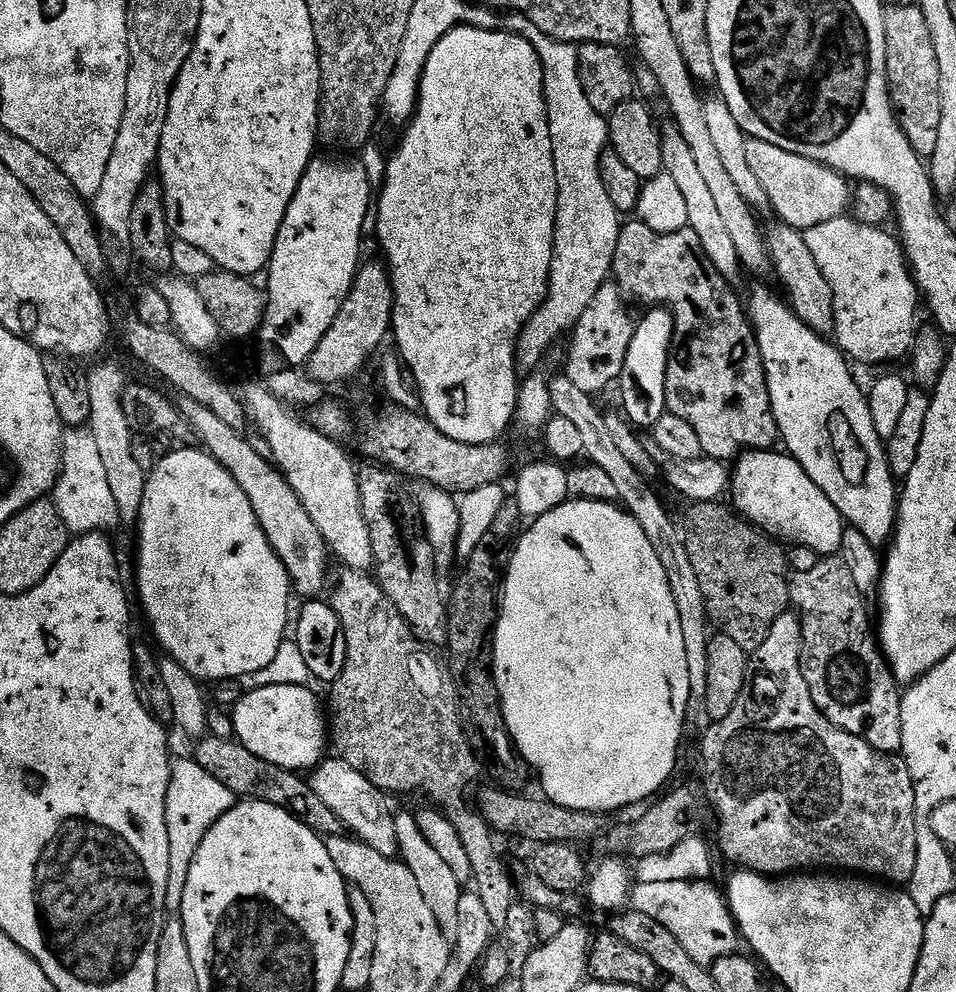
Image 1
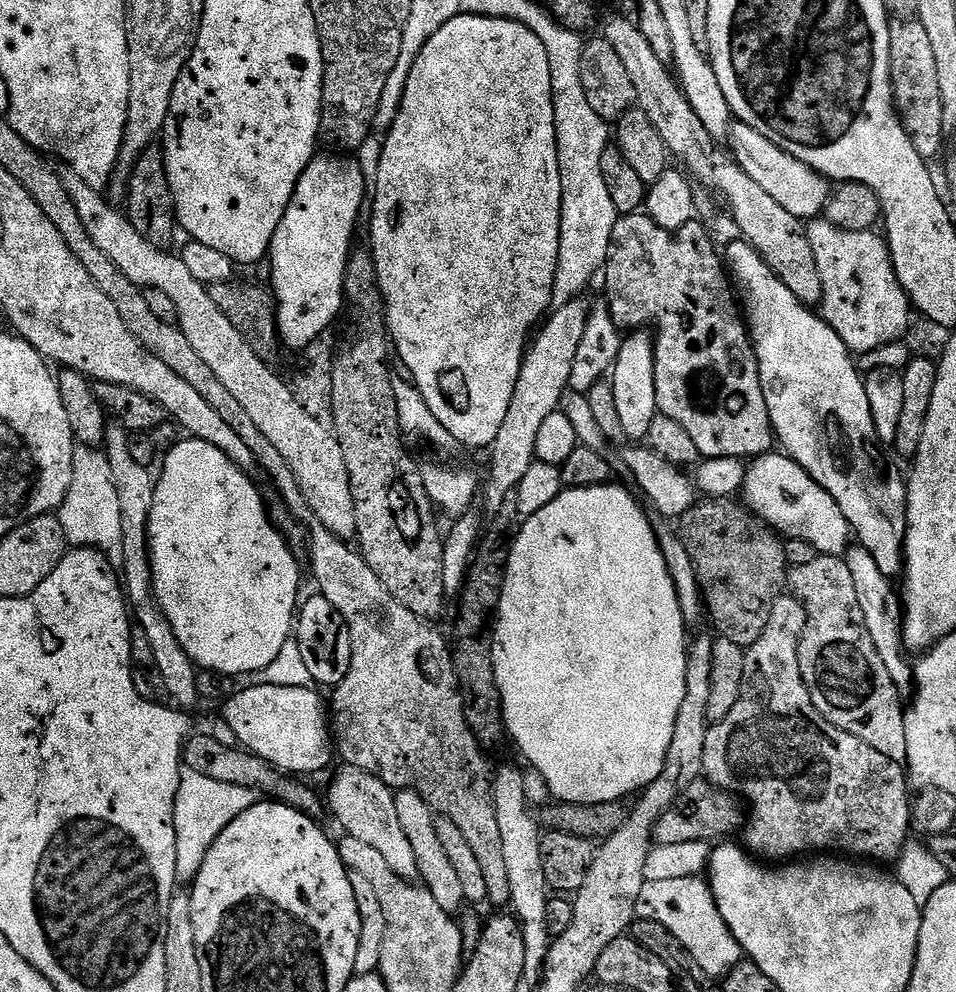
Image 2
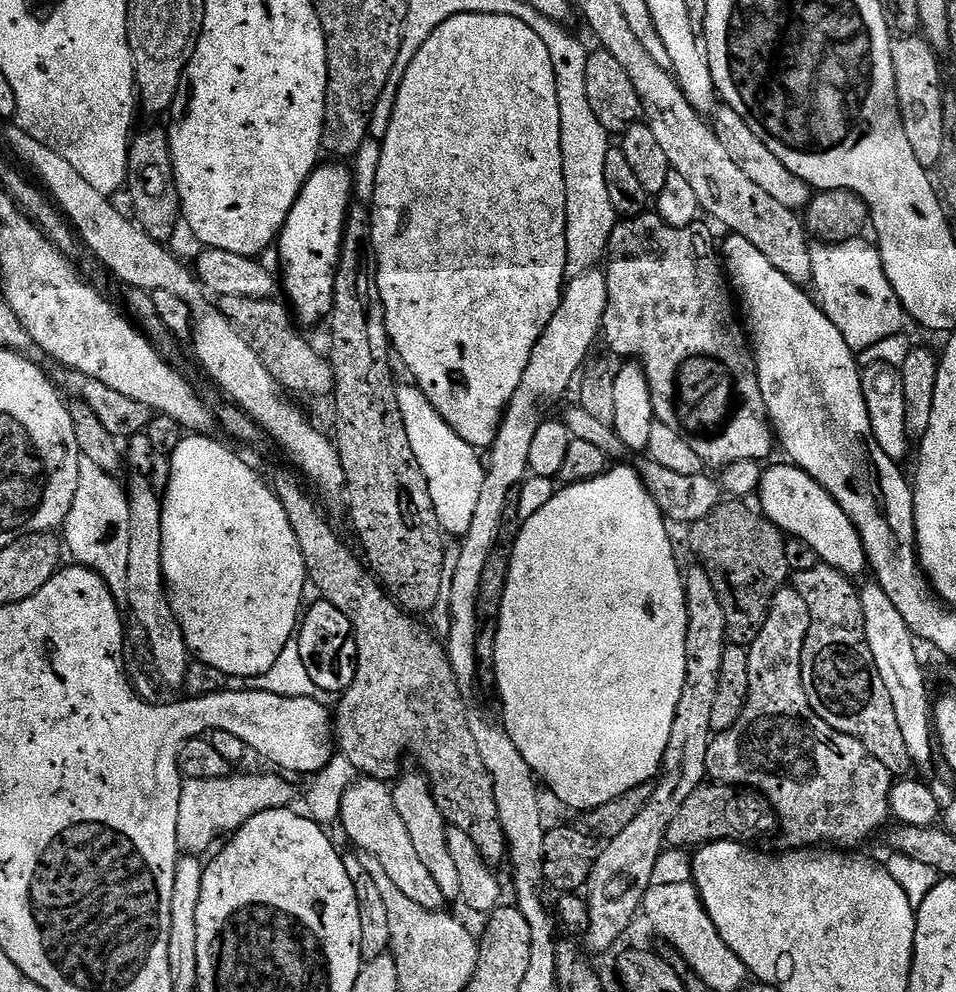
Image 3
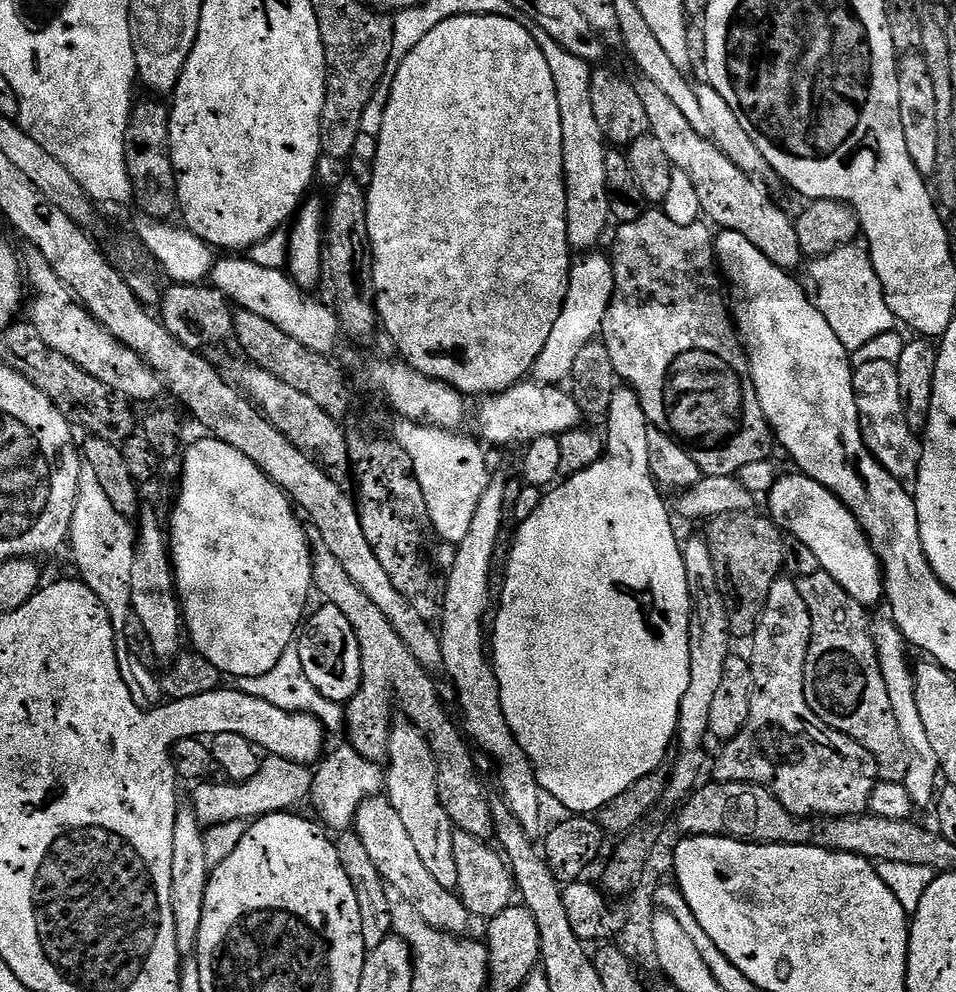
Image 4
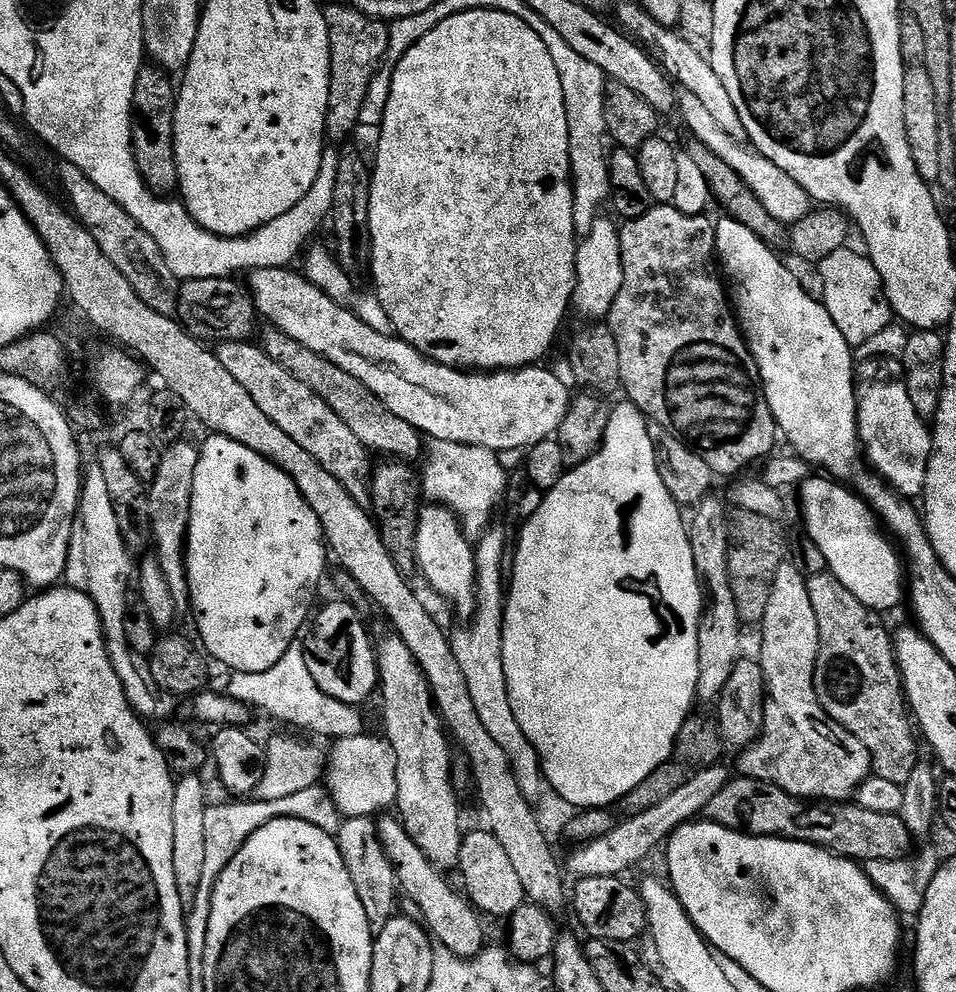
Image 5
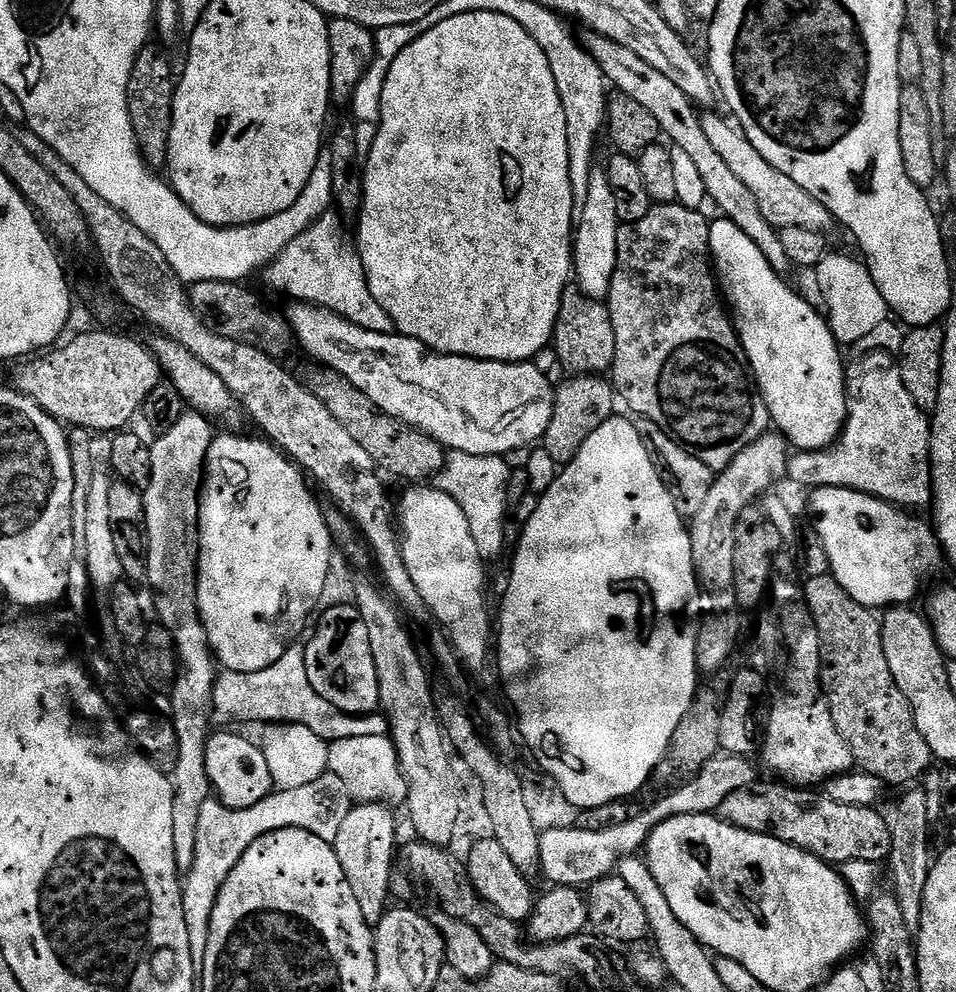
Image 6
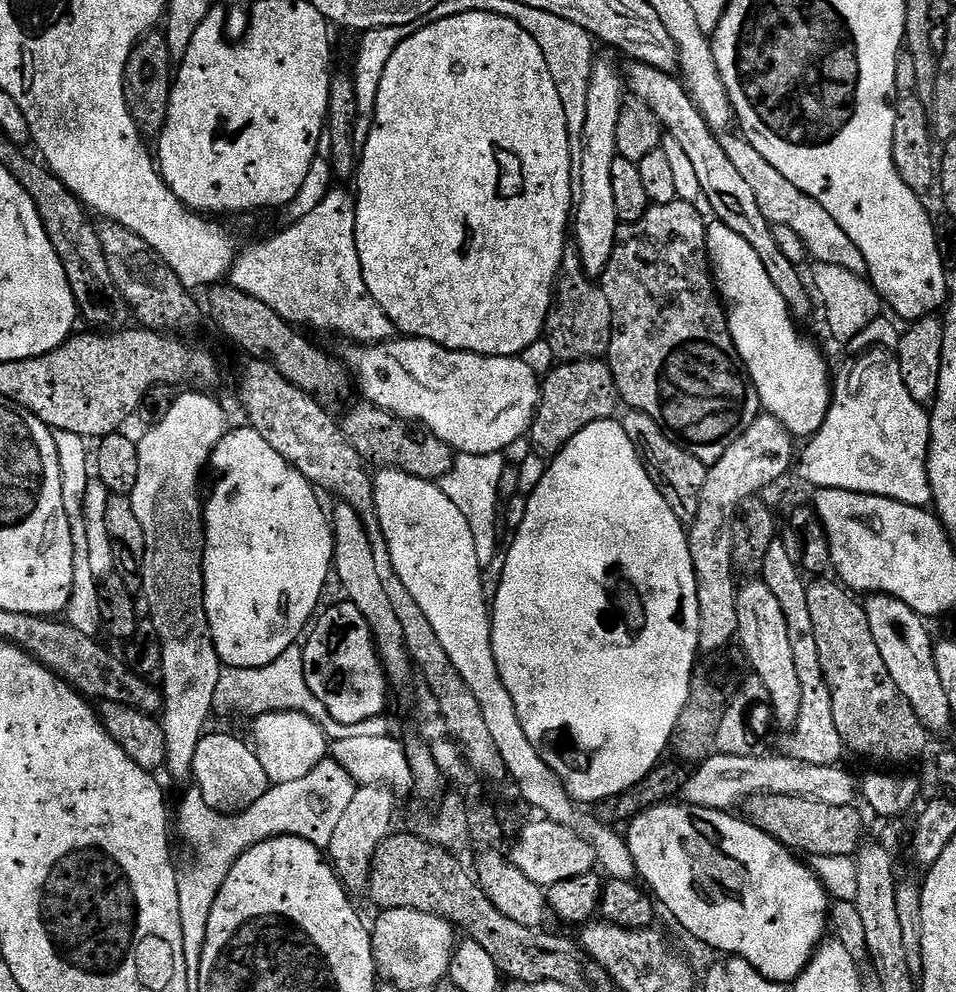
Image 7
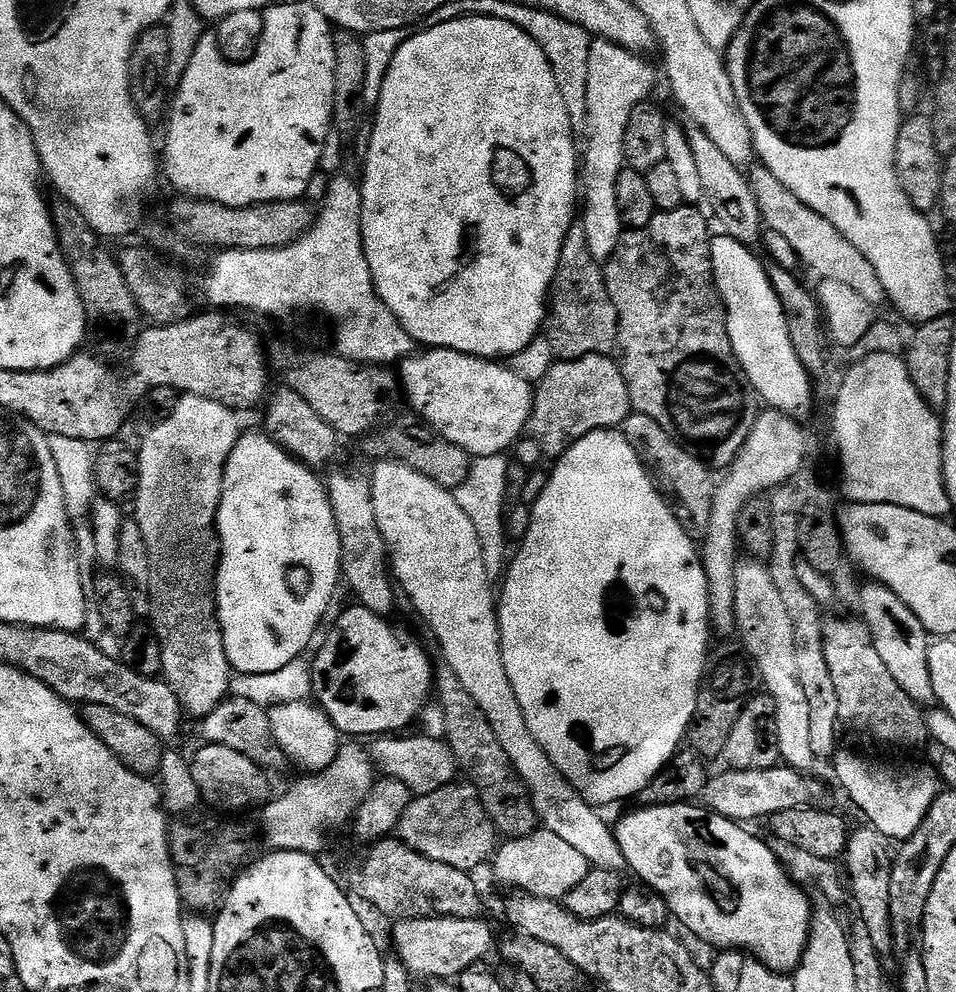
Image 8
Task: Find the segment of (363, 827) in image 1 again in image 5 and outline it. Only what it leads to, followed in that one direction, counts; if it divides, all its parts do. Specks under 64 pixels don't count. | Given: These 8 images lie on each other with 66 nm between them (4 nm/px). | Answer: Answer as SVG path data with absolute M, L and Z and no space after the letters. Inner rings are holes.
M384 814L379 817L380 840L384 843L384 853L388 855L392 869L396 872L399 891L403 895L405 892L412 899L413 906L420 911L419 919L422 921L423 927L431 933L440 948L445 948L455 956L471 958L479 952L483 952L486 947L484 928L480 925L481 917L476 909L459 891L456 893L444 881L447 879L429 862L426 854L422 854L422 850L418 850L418 846L412 841L404 825L395 815L390 815L392 814Z

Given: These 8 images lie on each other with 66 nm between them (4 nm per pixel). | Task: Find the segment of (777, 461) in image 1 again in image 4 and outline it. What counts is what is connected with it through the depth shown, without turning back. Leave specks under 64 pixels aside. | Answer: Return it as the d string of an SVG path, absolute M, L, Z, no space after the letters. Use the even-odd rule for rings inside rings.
M803 474L781 475L772 491L767 493L767 511L771 519L785 533L797 536L818 557L820 567L846 594L850 594L865 606L881 603L884 594L884 578L880 560L874 554L868 535L862 530L854 514L826 486Z

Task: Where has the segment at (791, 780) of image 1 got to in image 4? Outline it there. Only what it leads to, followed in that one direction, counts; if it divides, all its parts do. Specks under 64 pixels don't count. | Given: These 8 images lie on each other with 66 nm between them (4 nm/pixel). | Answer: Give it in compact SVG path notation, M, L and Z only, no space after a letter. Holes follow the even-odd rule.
M781 578L770 586L770 598L755 632L751 633L752 677L754 690L750 702L750 718L746 726L716 756L717 781L746 780L771 785L780 772L792 772L792 797L786 803L792 813L801 818L827 818L829 816L863 816L869 811L872 793L876 791L878 773L874 758L858 742L846 734L834 730L810 710L804 689L806 654L812 637L812 619L806 606L800 585L795 579Z

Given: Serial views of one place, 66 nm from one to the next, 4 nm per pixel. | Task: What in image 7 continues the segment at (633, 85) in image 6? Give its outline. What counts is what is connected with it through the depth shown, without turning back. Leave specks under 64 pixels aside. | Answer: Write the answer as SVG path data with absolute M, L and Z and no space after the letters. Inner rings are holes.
M632 62L627 66L629 68L625 67L622 72L627 91L640 103L650 106L650 110L654 110L658 118L661 129L670 138L675 138L678 146L682 146L686 158L690 158L690 163L696 171L700 195L705 201L708 199L708 204L712 207L713 214L716 215L713 217L719 223L730 226L734 234L739 234L741 238L746 238L746 242L750 242L754 254L762 258L762 266L766 266L766 274L770 274L770 282L774 282L778 294L786 298L786 306L793 320L803 322L812 312L813 293L805 277L804 280L800 277L801 269L791 264L786 254L782 254L782 250L778 250L778 242L774 238L768 219L764 217L762 210L758 210L754 190L750 190L750 185L735 169L734 162L730 162L730 156L724 150L721 137L710 130L706 118L702 118L698 106L694 106L690 94L675 75L651 68L648 64Z

